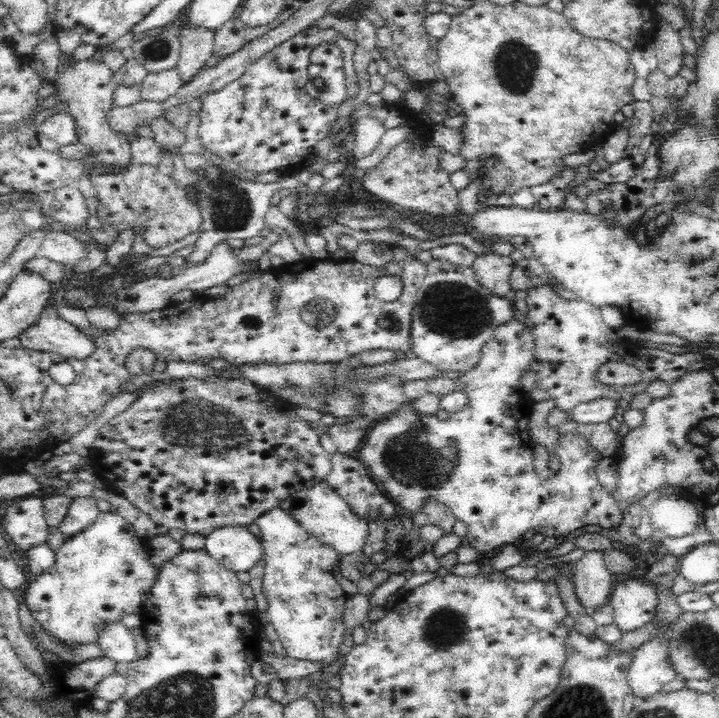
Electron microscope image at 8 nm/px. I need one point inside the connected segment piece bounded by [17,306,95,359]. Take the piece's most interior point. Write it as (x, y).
(49, 333)

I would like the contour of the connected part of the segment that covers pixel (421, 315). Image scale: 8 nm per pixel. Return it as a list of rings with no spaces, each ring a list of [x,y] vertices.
[[[432,257],[432,262],[427,264],[427,276],[421,284],[421,287],[415,292],[415,305],[413,308],[412,326],[410,330],[410,343],[412,343],[412,350],[410,350],[408,356],[414,356],[422,359],[436,366],[436,368],[440,369],[440,372],[470,372],[470,370],[474,368],[476,364],[478,364],[478,360],[480,360],[480,354],[482,354],[482,346],[485,346],[486,342],[488,342],[488,340],[494,336],[494,330],[502,326],[502,324],[506,324],[506,322],[512,322],[512,320],[514,320],[514,307],[515,305],[512,301],[508,300],[508,298],[494,295],[492,291],[482,286],[482,284],[480,284],[480,282],[477,280],[472,266],[459,266],[458,264],[451,264],[446,260],[439,260],[438,258]]]

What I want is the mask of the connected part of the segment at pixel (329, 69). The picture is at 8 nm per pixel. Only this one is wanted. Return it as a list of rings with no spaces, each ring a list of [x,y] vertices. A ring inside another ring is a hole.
[[[318,44],[309,58],[309,81],[305,89],[309,95],[318,101],[322,101],[330,106],[338,106],[347,99],[347,88],[343,71],[343,52],[335,44]]]

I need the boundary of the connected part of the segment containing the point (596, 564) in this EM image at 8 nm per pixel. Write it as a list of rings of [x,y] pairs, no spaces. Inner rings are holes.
[[[587,551],[573,567],[574,590],[584,607],[598,610],[607,605],[613,574],[606,569],[602,551]]]

